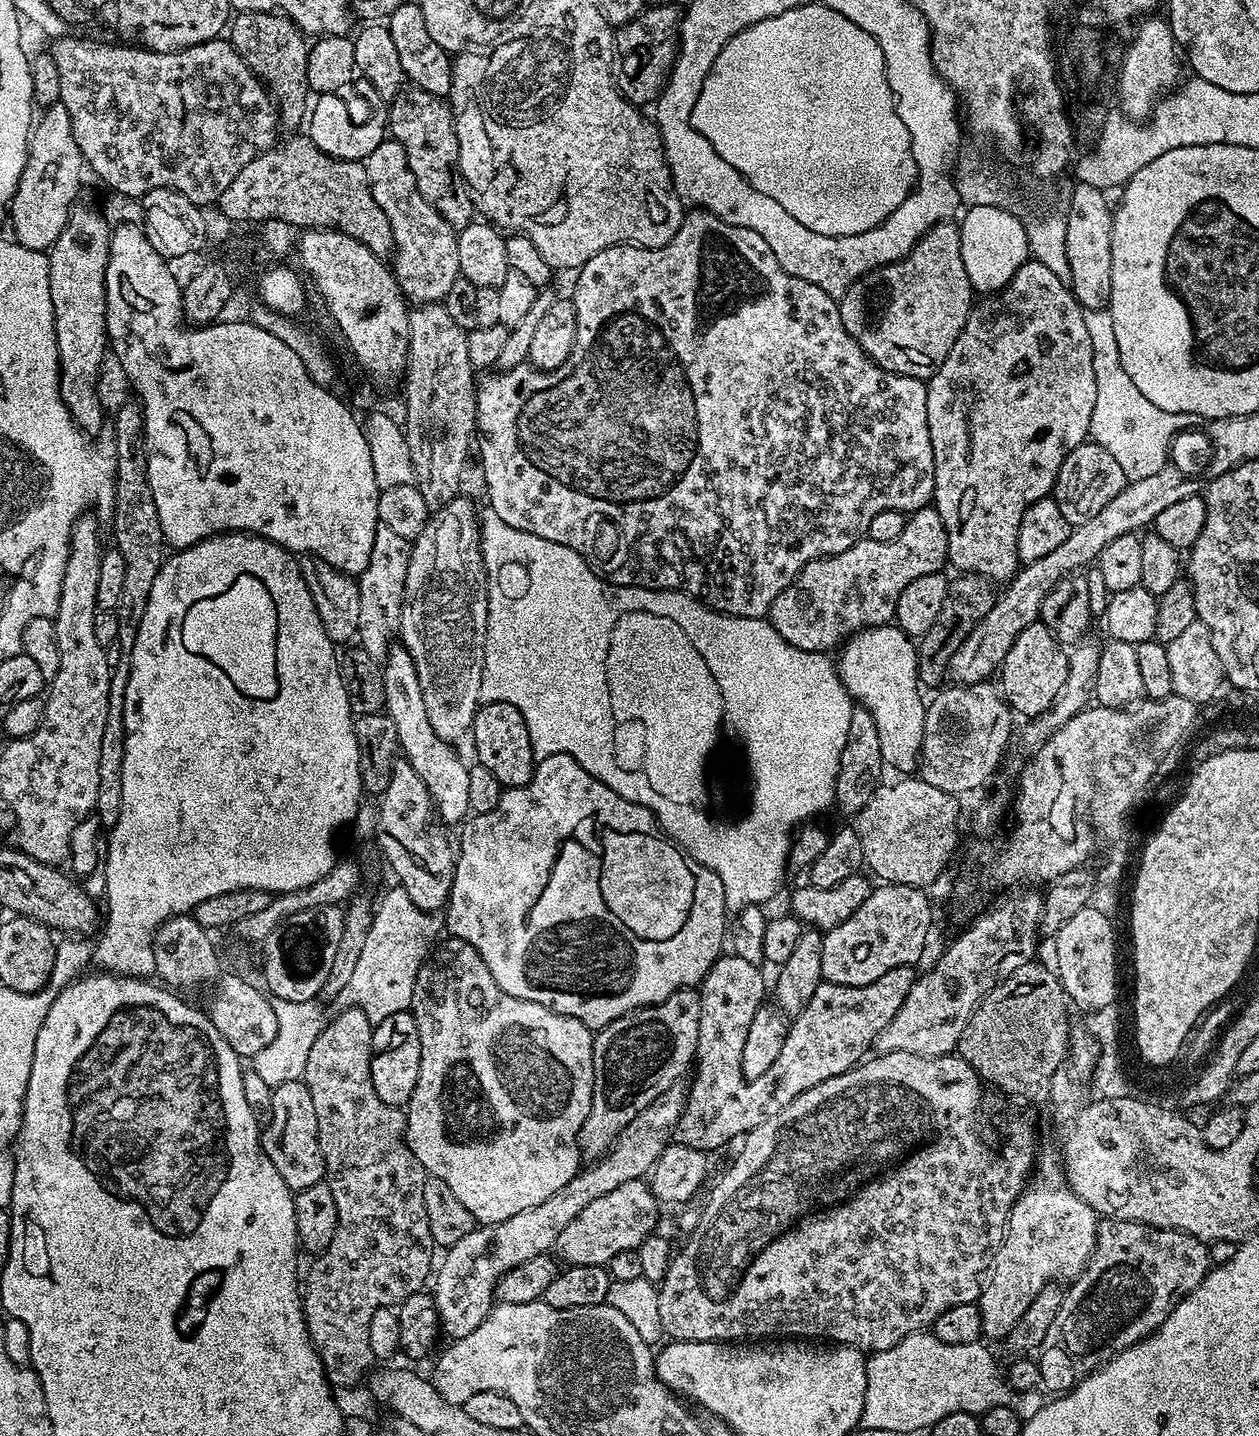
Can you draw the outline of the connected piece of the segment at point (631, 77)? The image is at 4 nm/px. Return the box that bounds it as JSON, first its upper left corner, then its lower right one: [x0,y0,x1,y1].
[614,4,681,105]

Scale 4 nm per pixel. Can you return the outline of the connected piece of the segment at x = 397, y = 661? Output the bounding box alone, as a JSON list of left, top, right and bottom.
[382,646,470,825]

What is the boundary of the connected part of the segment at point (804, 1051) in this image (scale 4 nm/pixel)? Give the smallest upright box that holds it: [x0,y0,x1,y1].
[674,954,918,1154]

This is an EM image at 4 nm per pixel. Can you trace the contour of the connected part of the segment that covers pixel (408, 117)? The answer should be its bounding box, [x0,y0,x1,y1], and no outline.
[386,86,473,230]

